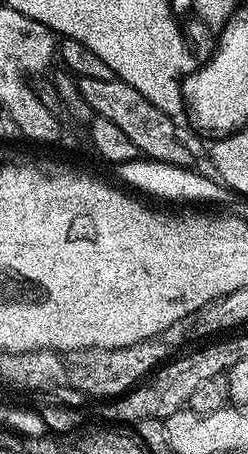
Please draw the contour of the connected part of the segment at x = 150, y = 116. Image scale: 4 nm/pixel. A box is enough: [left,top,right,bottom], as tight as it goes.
[78,78,194,168]

